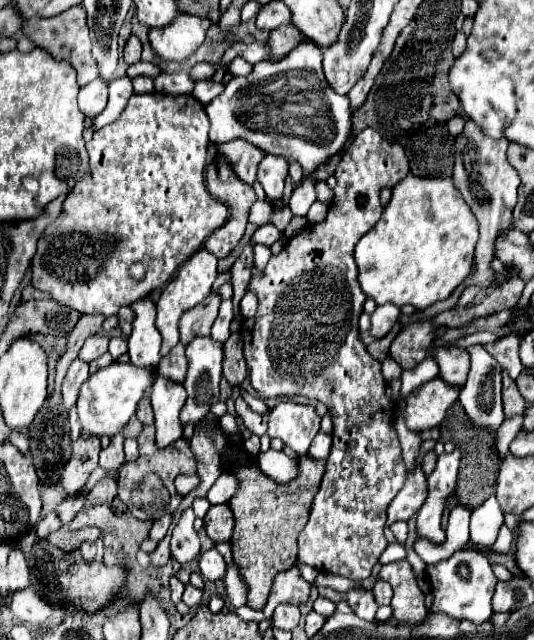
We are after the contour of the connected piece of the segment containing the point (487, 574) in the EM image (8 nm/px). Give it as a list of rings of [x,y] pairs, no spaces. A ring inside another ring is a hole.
[[[456,552],[438,564],[426,564],[426,574],[430,578],[434,596],[431,613],[444,612],[448,616],[464,618],[470,622],[486,622],[492,616],[492,594],[498,580],[484,554]]]

